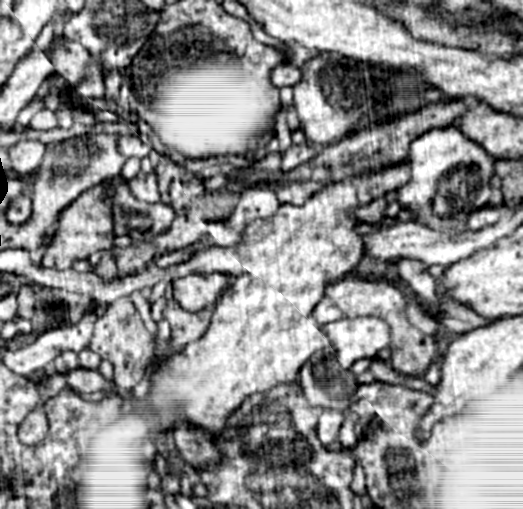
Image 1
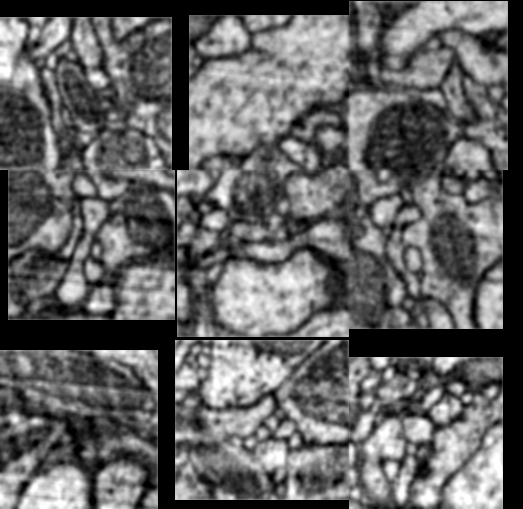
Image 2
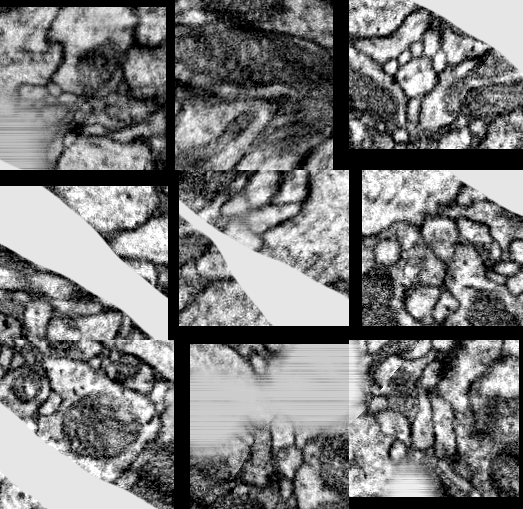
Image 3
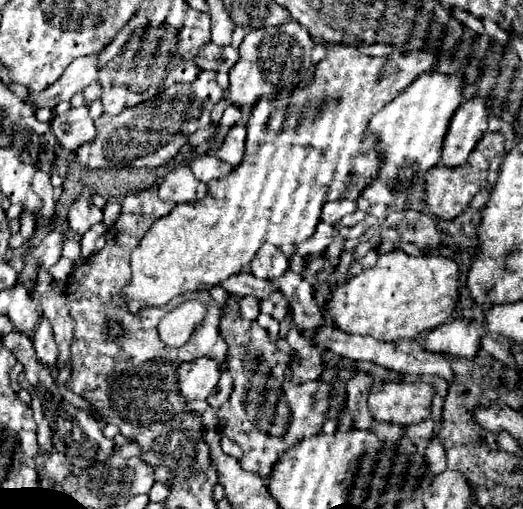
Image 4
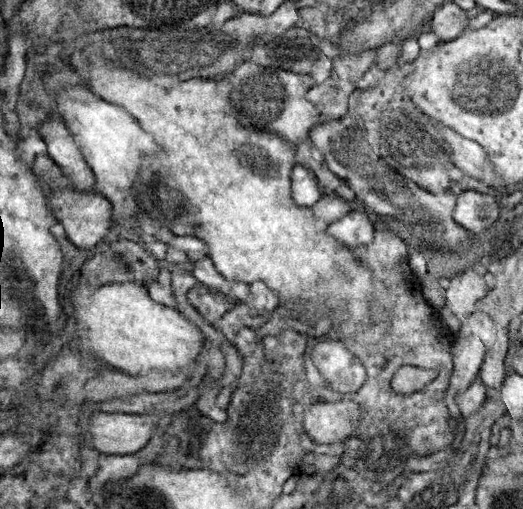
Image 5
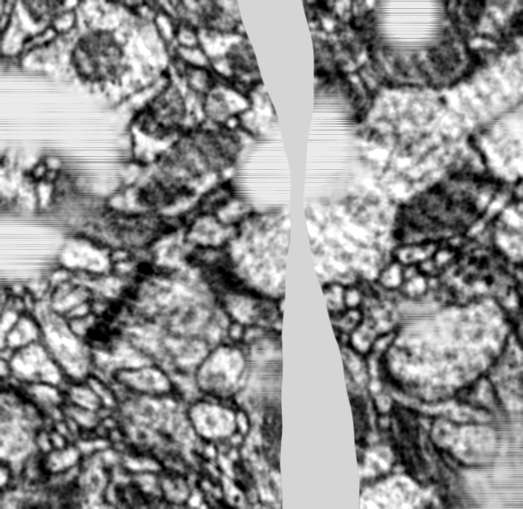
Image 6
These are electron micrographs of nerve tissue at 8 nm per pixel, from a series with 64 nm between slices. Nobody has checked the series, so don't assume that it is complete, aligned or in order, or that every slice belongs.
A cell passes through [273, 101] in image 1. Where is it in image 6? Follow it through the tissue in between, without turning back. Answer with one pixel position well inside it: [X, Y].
[179, 109]

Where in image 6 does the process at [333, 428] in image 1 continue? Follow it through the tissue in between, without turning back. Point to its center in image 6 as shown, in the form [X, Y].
[210, 421]

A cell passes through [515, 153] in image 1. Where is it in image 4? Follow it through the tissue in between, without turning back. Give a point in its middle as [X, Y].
[469, 125]

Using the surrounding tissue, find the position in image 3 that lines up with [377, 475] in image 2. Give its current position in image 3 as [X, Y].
[401, 379]

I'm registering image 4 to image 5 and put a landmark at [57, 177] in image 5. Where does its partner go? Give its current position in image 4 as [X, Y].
[476, 151]

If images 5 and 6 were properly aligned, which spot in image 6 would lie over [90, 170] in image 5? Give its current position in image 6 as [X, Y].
[521, 181]

